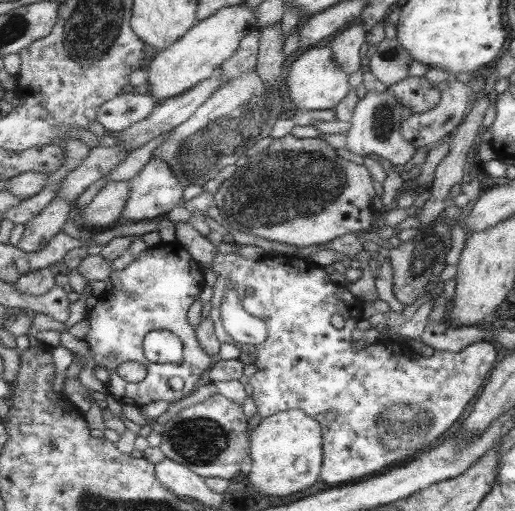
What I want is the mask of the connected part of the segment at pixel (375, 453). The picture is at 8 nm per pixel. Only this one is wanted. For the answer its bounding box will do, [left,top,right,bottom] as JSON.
[196,243,496,486]

